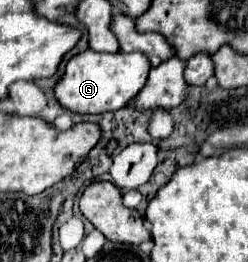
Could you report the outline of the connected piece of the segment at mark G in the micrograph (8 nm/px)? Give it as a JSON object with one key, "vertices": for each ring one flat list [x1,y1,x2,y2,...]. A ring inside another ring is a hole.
{"vertices":[[83,51,69,59,63,77,55,83,53,93,63,109,71,113,105,113,125,107,145,85,151,65,143,53,97,53]]}

